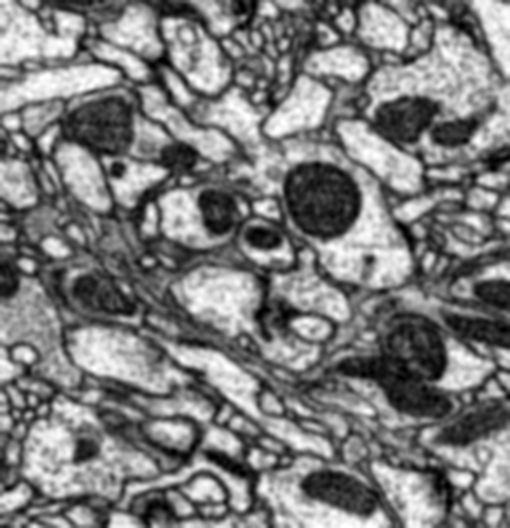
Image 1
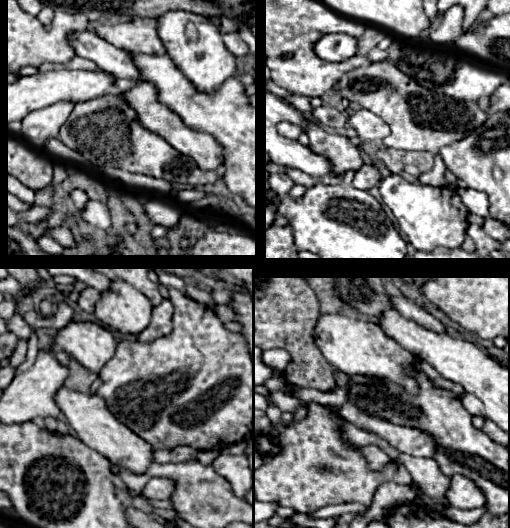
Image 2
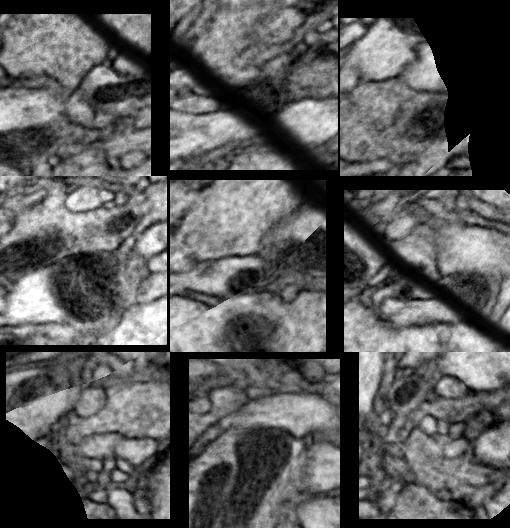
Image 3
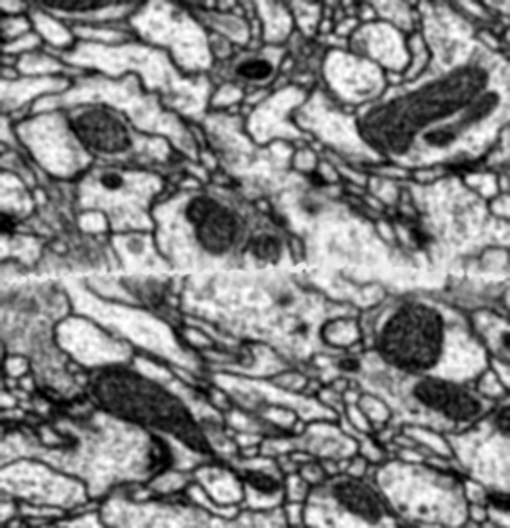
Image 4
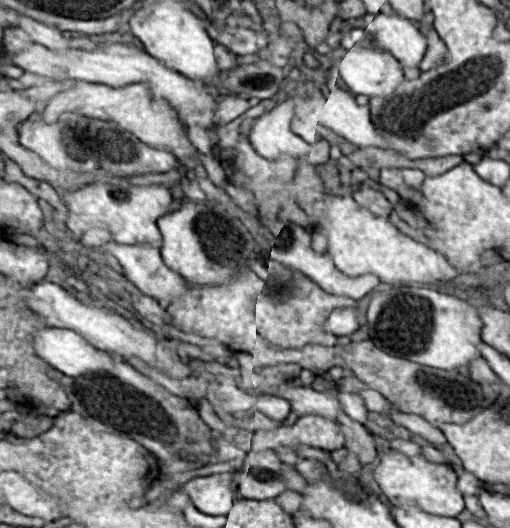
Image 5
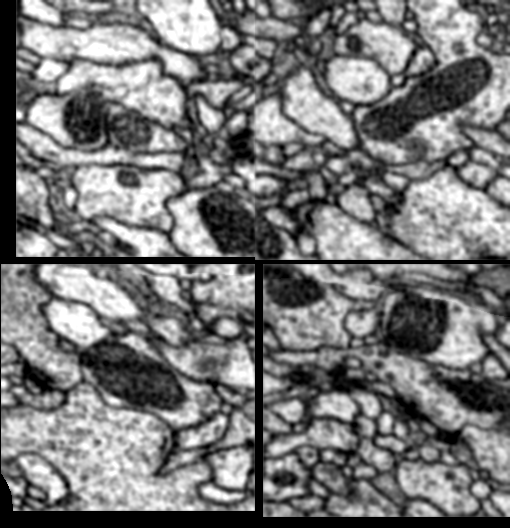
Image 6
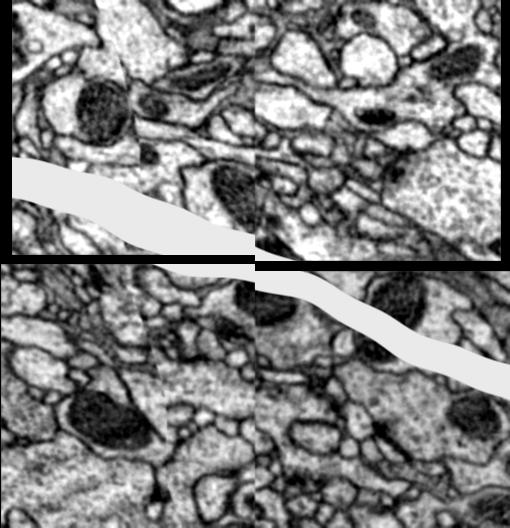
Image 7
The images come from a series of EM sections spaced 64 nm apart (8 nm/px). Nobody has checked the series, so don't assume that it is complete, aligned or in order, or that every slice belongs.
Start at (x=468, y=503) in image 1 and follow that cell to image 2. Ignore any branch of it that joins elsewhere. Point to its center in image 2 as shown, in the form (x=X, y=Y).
(x=499, y=232)

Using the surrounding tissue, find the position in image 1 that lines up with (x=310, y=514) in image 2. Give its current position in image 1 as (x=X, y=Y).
(x=56, y=506)

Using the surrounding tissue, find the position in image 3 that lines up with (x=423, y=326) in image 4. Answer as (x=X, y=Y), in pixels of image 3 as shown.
(x=87, y=301)

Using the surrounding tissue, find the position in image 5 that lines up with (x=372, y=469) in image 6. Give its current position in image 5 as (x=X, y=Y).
(x=357, y=468)

